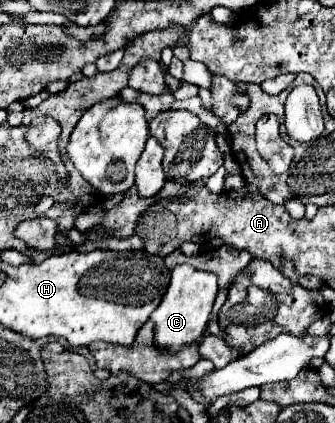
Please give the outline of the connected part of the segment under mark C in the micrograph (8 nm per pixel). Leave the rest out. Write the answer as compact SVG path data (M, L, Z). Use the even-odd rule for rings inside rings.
M186 264L176 266L176 270L172 270L172 280L168 284L168 290L160 306L150 316L150 320L154 322L154 346L164 354L174 356L182 350L182 346L188 346L200 340L210 320L210 310L212 310L216 292L218 292L216 274L202 272Z

